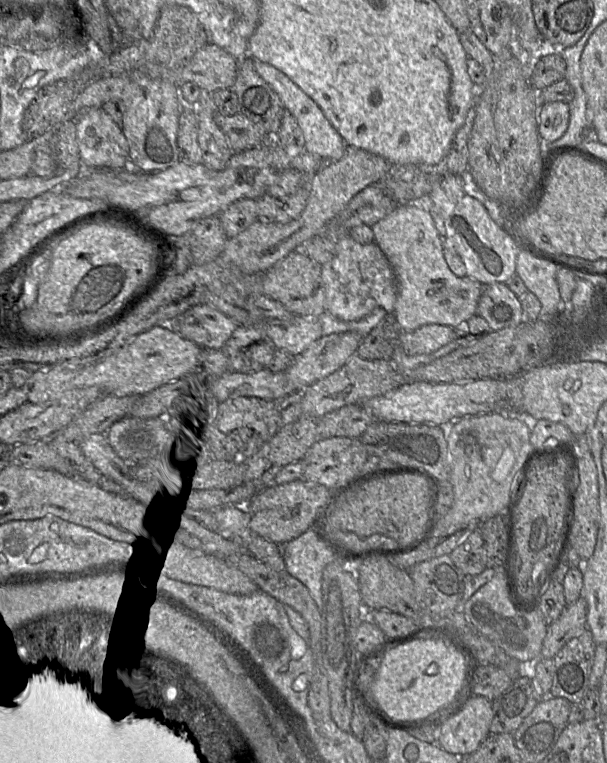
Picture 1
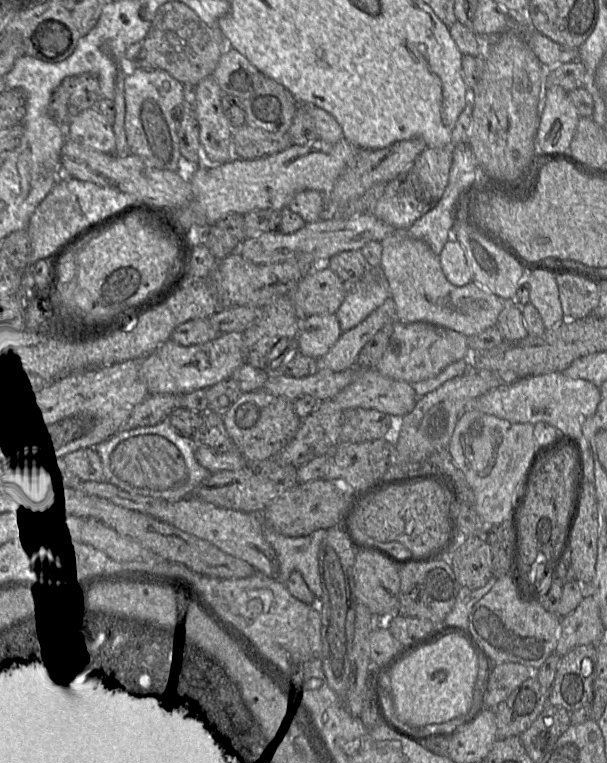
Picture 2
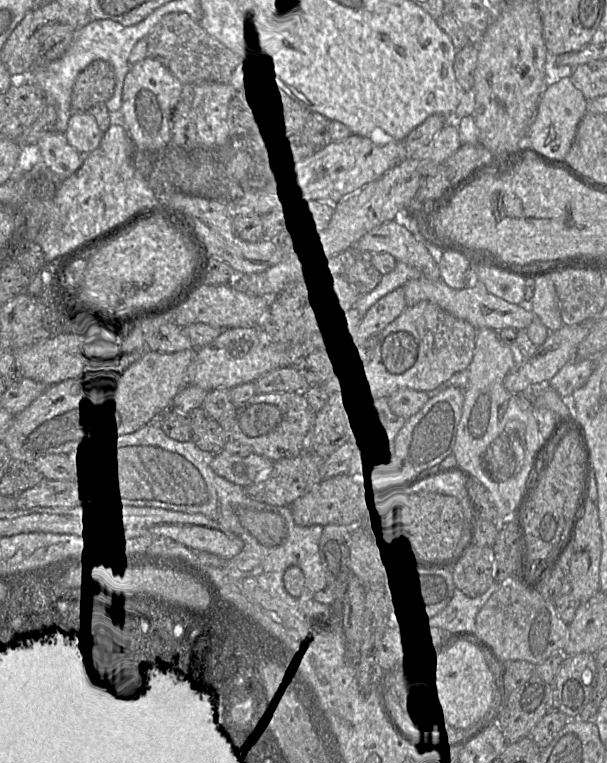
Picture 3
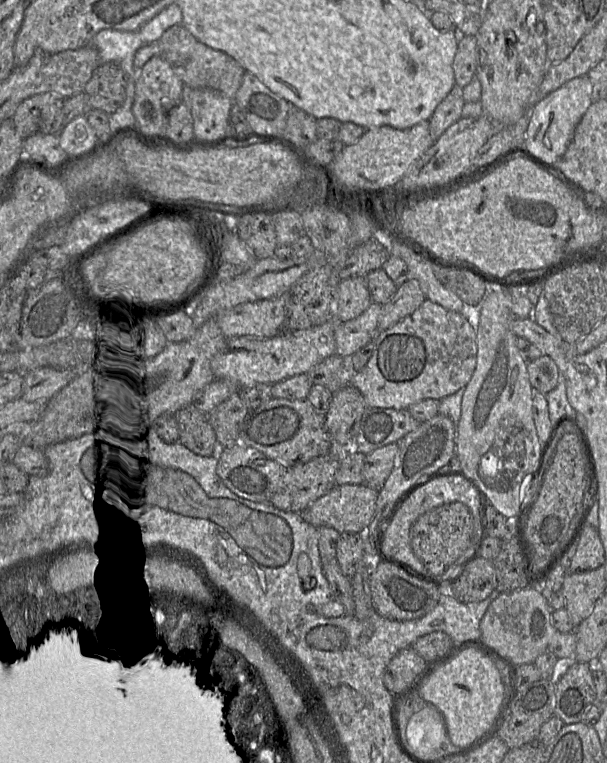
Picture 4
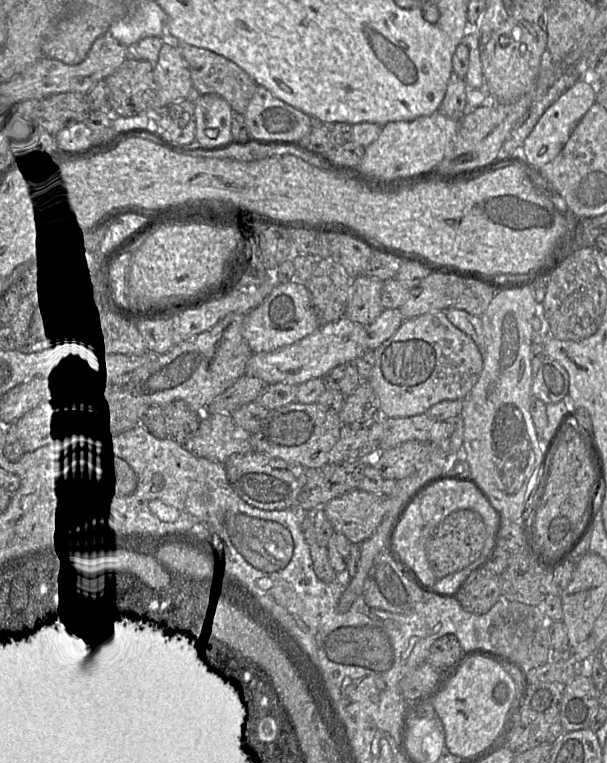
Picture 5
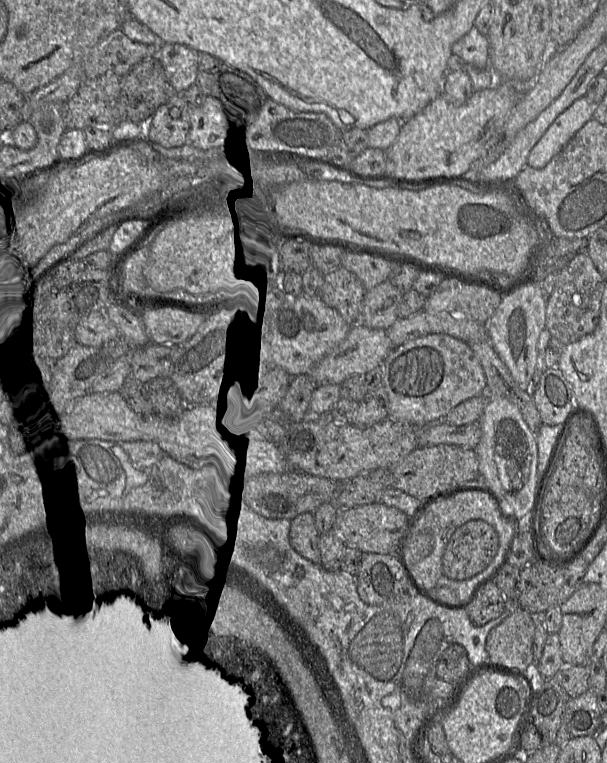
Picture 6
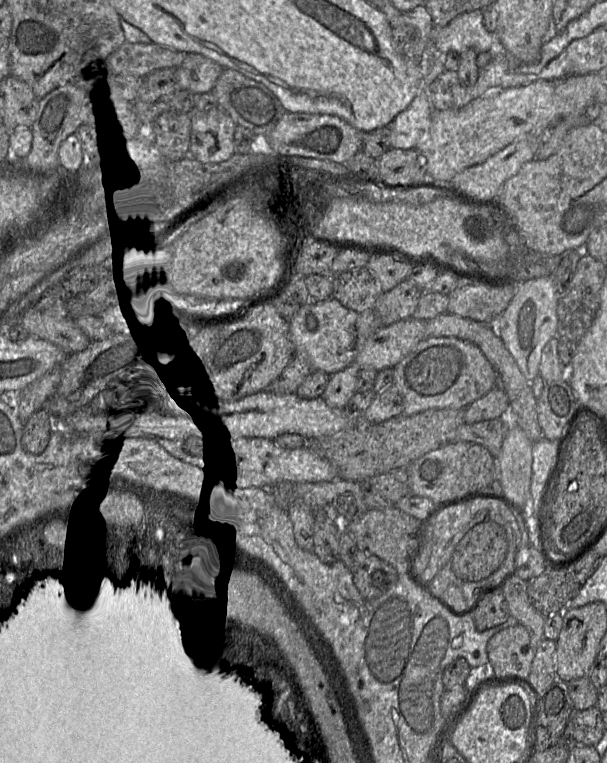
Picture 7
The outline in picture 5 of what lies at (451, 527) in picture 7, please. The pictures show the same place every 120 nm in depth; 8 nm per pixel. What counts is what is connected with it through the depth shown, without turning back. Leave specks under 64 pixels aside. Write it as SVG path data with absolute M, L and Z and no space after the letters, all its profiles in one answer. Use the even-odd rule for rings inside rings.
M445 479L434 483L420 493L405 509L391 538L392 553L404 564L411 567L418 578L440 592L458 591L470 573L483 567L496 547L496 536L501 523L500 514L489 503L486 496L471 479ZM469 509L477 512L486 526L486 540L480 556L466 568L441 579L435 577L426 555L425 544L437 524L456 510Z

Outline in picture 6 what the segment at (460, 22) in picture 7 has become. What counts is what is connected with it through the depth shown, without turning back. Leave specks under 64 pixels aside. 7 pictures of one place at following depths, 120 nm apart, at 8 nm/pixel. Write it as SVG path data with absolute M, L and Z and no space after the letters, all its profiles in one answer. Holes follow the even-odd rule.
M475 25L453 44L451 52L462 58L468 65L479 69L490 68L488 38L482 35Z

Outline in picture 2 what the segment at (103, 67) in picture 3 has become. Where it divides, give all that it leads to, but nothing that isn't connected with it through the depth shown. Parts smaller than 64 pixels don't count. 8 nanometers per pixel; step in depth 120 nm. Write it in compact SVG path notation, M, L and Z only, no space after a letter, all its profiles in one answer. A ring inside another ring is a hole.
M86 72L67 77L52 92L47 115L55 123L66 127L83 110L96 108L101 97L96 74Z

